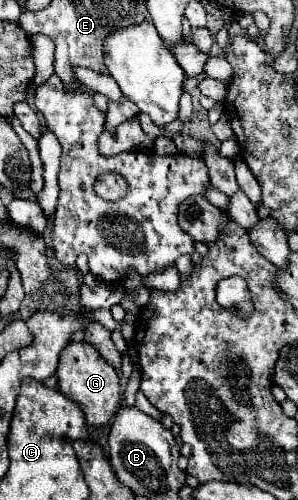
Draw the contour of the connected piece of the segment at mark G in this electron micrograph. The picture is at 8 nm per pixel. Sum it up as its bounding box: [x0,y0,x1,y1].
[57,342,123,426]

